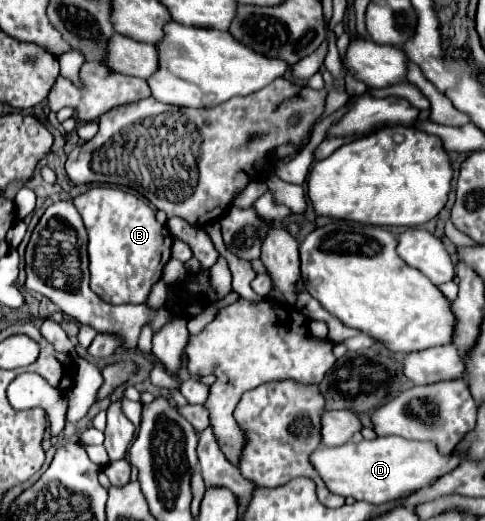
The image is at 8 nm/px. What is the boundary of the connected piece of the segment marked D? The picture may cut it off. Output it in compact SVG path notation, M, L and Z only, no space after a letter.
M399 436L363 440L359 444L343 444L337 448L321 446L311 454L311 464L325 480L327 488L341 496L353 496L355 500L365 500L369 504L385 504L417 492L437 480L439 476L451 472L459 466L459 456L443 456L433 442L413 442Z

